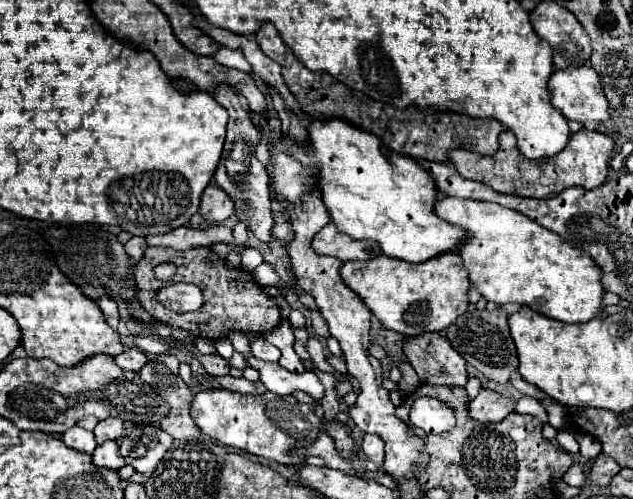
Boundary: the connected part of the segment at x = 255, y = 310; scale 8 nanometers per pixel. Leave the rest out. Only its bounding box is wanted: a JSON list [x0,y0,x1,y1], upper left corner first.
[135,246,279,338]

